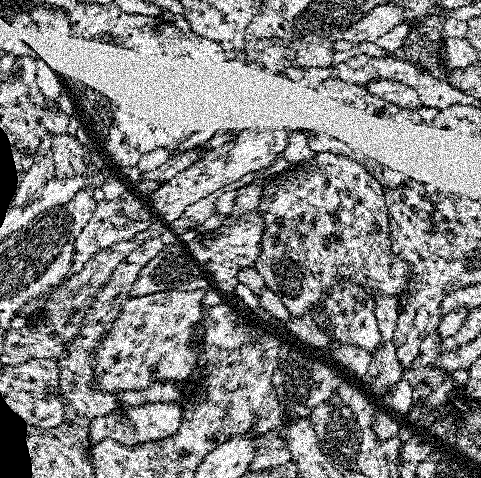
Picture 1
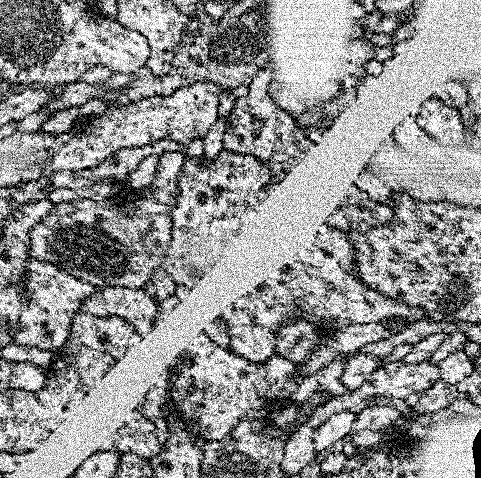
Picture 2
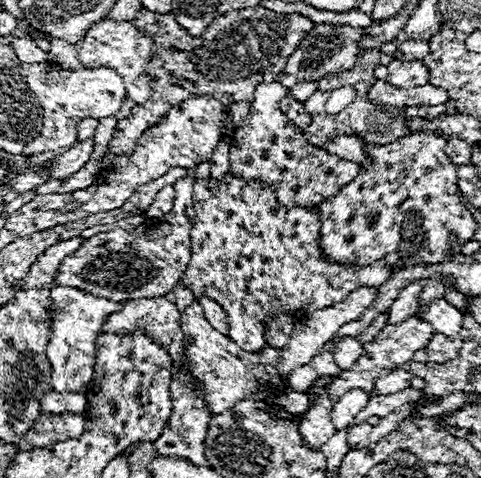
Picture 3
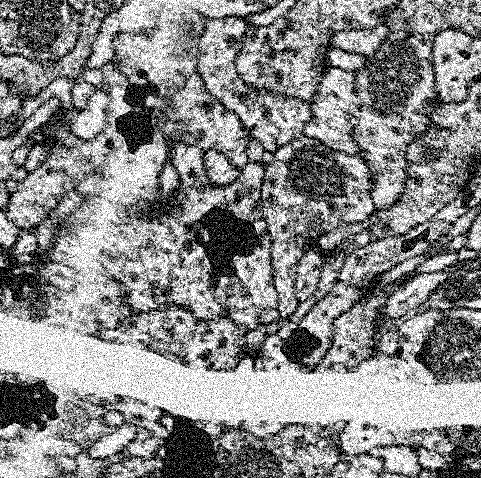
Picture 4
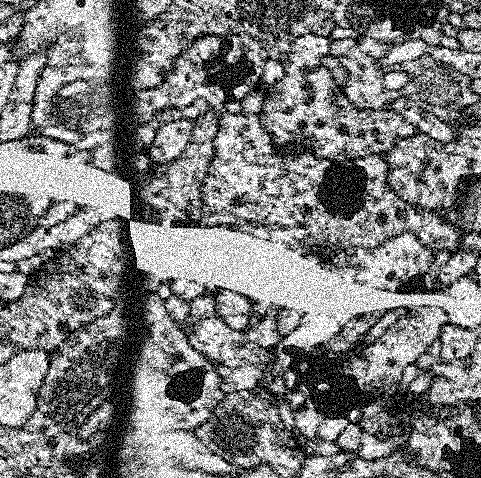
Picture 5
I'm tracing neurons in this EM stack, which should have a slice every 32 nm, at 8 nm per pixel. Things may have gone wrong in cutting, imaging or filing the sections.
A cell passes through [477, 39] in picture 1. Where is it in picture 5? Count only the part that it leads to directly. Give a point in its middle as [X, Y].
[474, 41]

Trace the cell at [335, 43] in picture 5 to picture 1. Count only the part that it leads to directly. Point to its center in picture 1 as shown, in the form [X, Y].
[396, 38]

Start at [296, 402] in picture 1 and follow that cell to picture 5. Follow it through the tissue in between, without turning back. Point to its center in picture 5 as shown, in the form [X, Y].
[240, 362]

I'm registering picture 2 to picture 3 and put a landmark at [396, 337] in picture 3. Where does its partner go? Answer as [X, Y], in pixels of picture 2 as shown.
[403, 374]

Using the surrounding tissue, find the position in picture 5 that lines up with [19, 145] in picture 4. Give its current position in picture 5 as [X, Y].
[418, 398]

